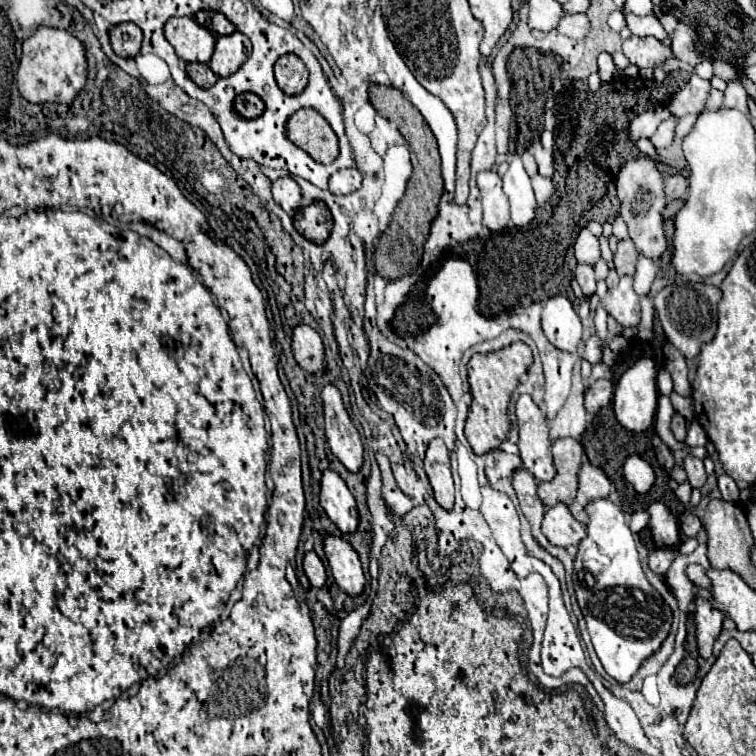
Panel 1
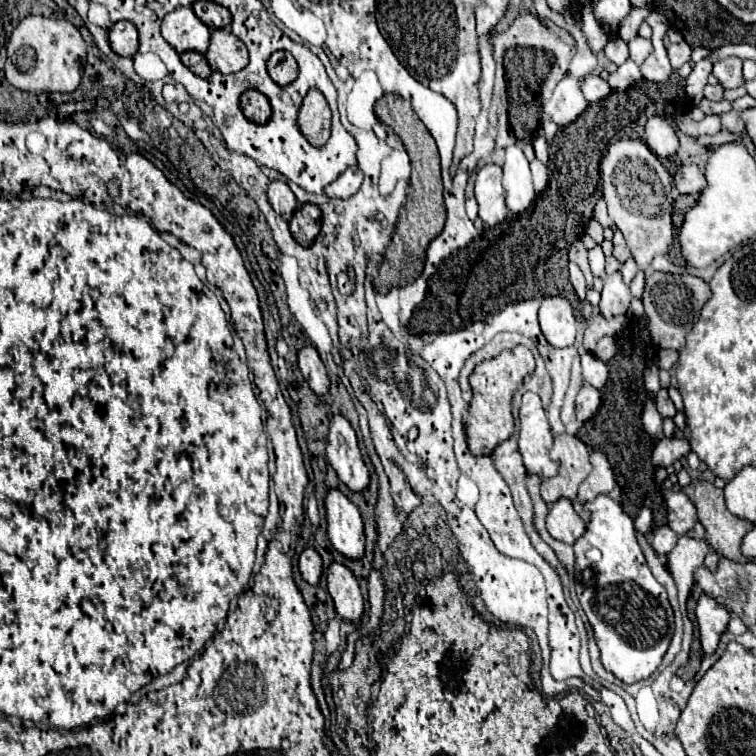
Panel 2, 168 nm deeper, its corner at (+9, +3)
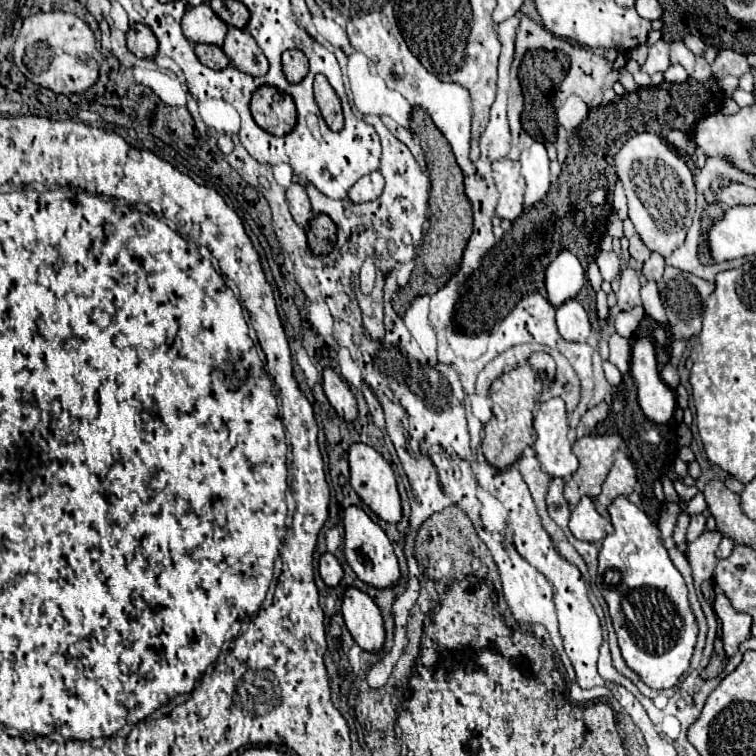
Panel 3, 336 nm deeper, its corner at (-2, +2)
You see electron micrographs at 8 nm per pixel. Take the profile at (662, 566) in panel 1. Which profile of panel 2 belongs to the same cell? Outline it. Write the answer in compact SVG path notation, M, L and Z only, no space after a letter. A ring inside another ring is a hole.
M660 526L660 528L654 532L650 546L654 548L654 552L656 552L658 556L666 556L666 554L676 546L676 540L678 540L676 532L672 532L668 526Z

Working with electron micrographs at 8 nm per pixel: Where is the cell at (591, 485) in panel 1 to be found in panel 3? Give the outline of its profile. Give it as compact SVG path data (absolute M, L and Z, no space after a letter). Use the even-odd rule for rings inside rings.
M619 449L615 453L615 463L603 483L603 491L597 497L597 501L603 505L611 505L613 499L617 499L621 495L631 495L635 483L637 483L635 465L633 465L627 449Z

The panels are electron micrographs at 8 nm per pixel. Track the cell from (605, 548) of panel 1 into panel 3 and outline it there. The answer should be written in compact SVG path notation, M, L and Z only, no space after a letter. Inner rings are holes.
M617 497L609 515L615 531L601 543L597 585L609 605L623 659L649 687L671 689L687 673L699 635L685 579L669 559L659 527L637 505Z

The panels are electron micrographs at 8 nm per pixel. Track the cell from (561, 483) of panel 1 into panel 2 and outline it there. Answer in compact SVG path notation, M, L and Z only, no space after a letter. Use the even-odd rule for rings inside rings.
M560 434L554 438L554 446L550 450L552 460L560 462L560 470L554 478L542 480L540 494L546 504L556 502L558 498L574 500L580 482L588 476L588 446L570 434Z

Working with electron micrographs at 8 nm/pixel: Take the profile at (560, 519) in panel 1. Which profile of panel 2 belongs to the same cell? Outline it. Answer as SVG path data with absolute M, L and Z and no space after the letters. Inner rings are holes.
M560 498L554 504L550 504L546 528L552 538L566 542L566 544L574 544L576 538L580 538L586 530L584 522L572 508L572 502L566 498Z

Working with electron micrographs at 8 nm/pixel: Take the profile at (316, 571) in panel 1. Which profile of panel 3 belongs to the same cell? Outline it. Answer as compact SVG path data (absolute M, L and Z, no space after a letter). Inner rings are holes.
M331 553L321 555L321 559L319 559L319 573L321 573L321 579L329 587L337 587L341 583L341 579L343 579L343 569L341 569L339 561L335 559L335 555L331 555Z

